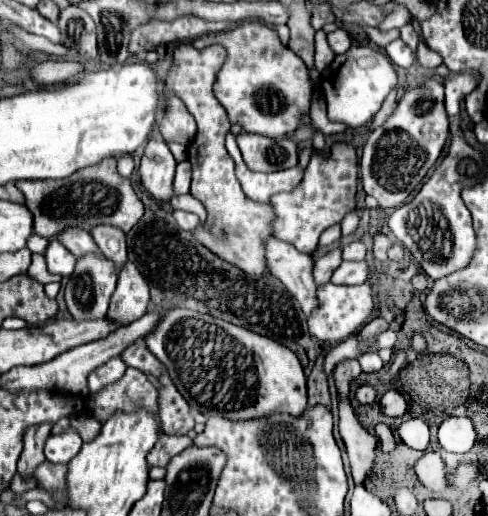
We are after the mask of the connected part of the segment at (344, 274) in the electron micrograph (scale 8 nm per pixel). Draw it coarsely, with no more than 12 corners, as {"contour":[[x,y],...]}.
{"contour":[[344,261],[332,275],[336,285],[370,279],[366,261]]}

